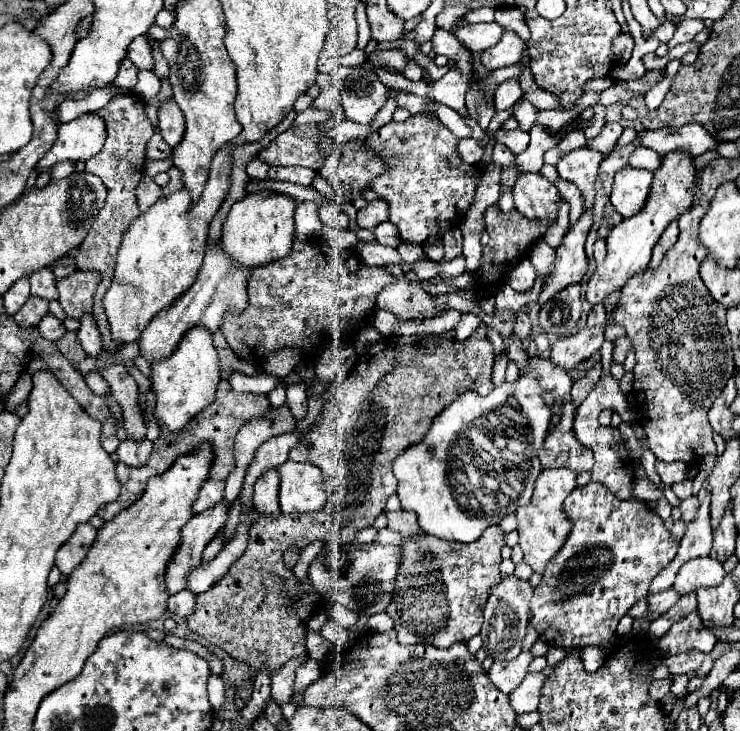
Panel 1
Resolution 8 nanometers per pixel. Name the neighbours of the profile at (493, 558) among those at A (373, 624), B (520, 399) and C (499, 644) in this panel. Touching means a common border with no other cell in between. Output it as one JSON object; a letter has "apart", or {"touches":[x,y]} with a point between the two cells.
{"A":{"touches":[391,618]},"B":{"touches":[440,537]},"C":{"touches":[485,602]}}

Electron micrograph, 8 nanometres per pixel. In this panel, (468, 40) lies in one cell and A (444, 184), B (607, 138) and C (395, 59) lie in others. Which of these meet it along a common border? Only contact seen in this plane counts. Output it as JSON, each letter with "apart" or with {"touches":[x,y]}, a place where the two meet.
{"A":"apart","B":"apart","C":"apart"}

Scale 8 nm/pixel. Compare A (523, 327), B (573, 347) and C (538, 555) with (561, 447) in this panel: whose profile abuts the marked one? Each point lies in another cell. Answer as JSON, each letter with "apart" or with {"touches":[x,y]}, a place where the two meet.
{"A":"apart","B":"apart","C":{"touches":[561,467]}}

